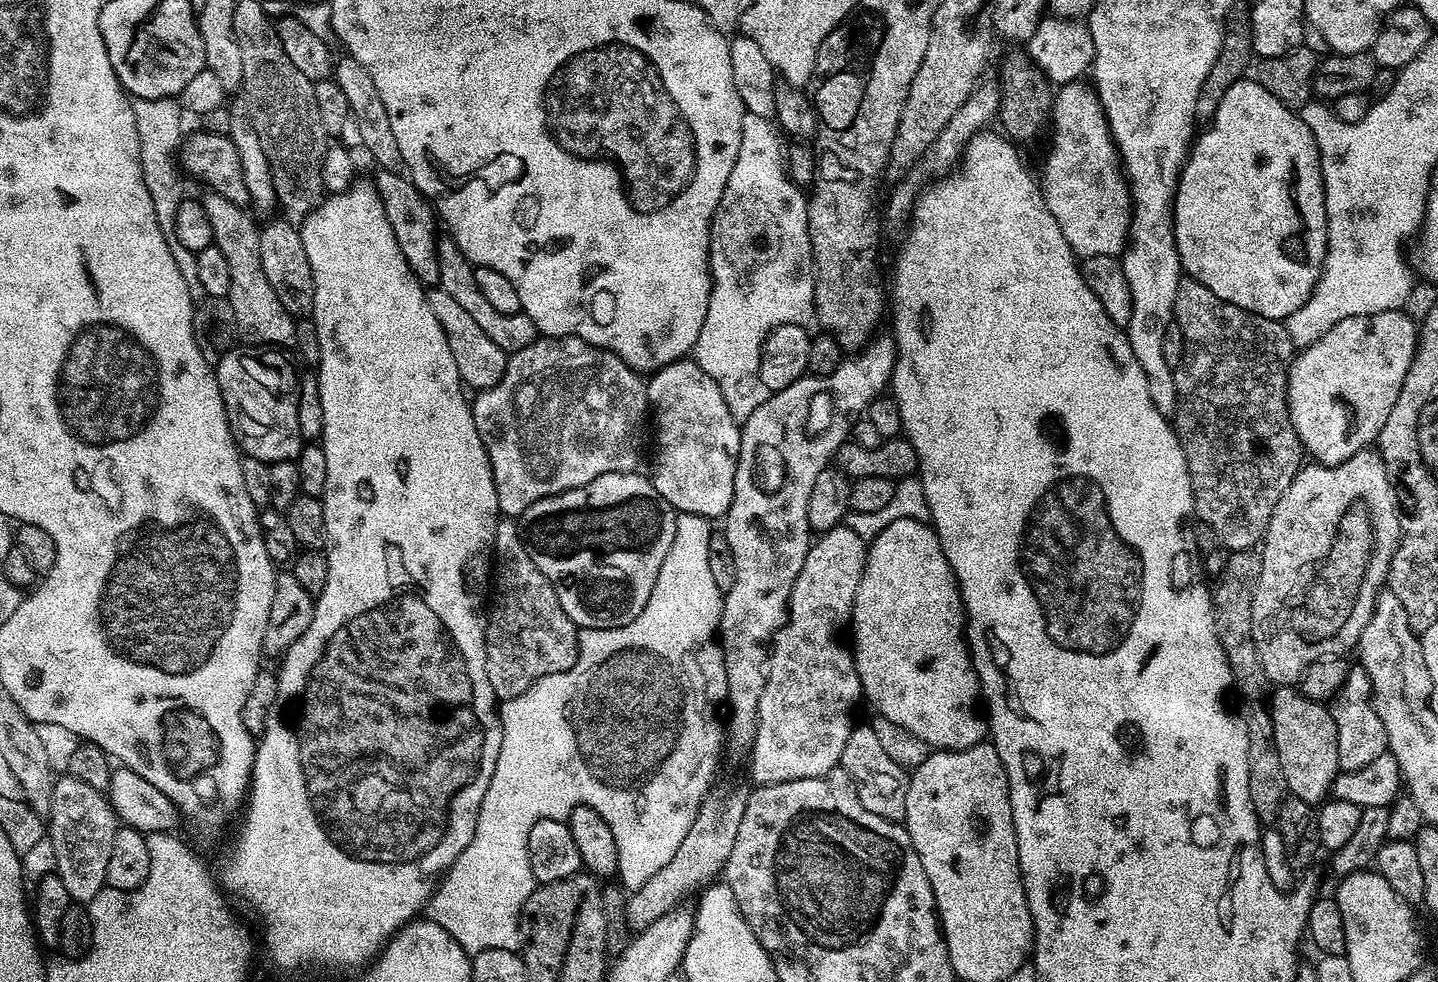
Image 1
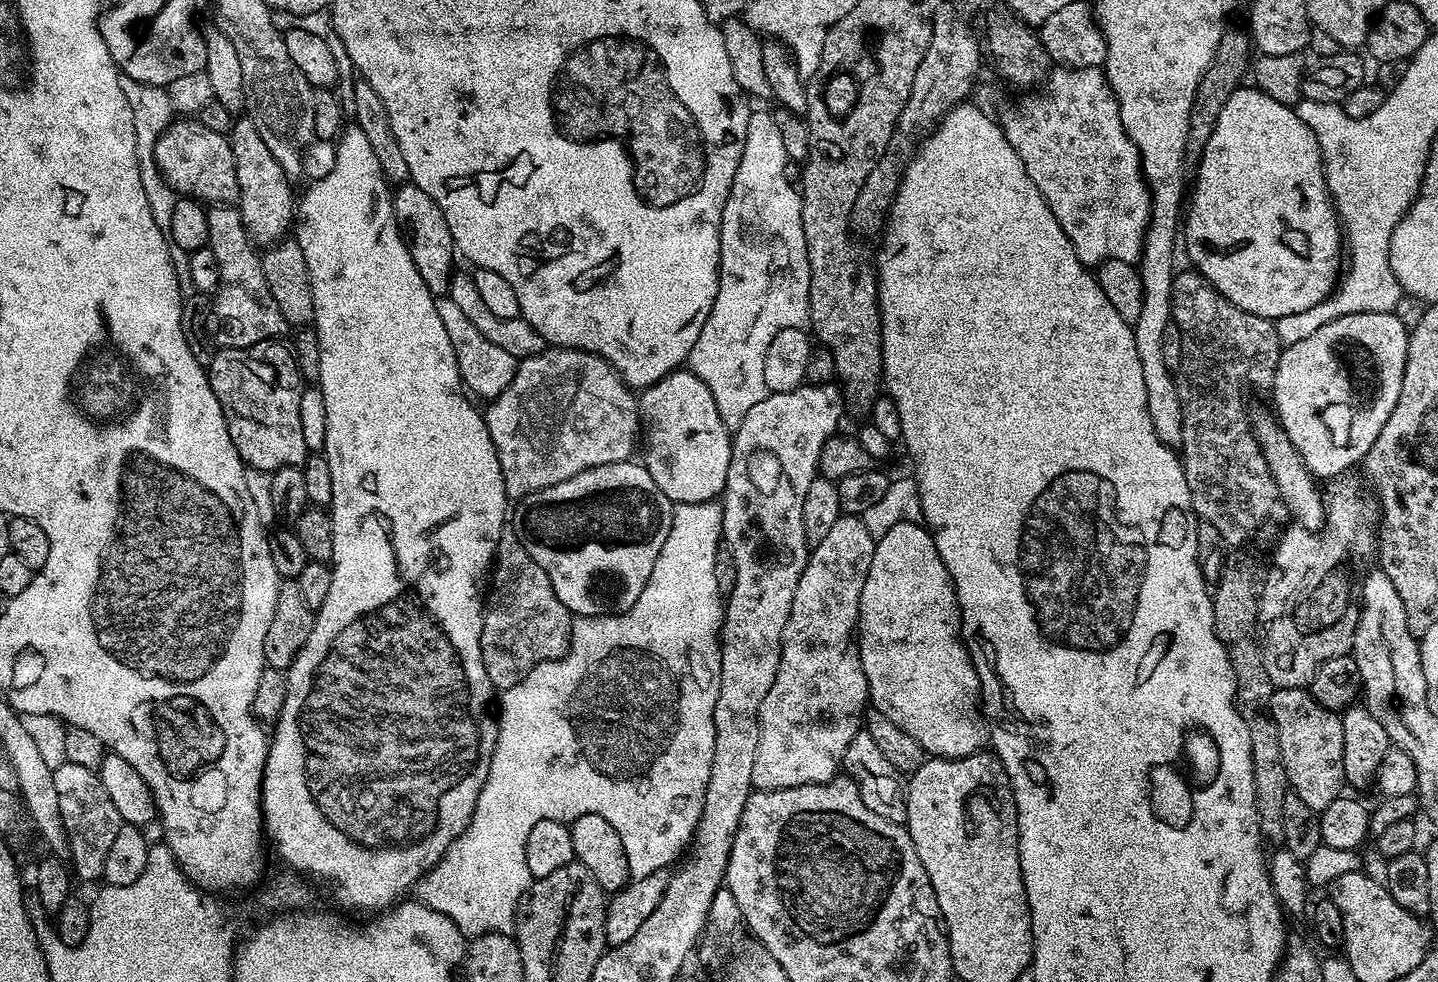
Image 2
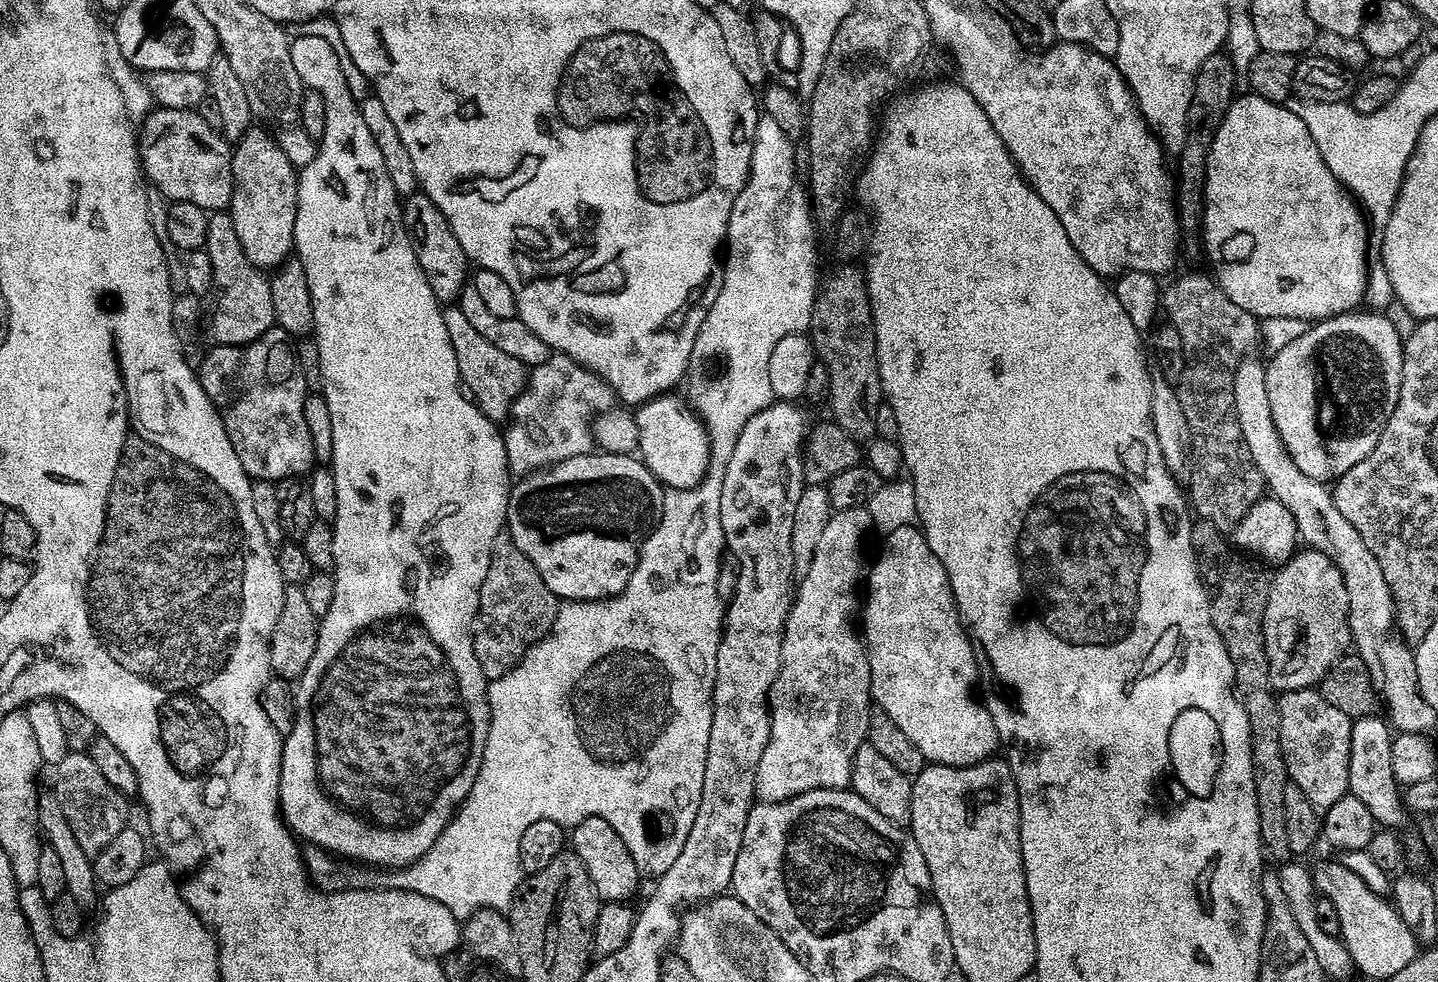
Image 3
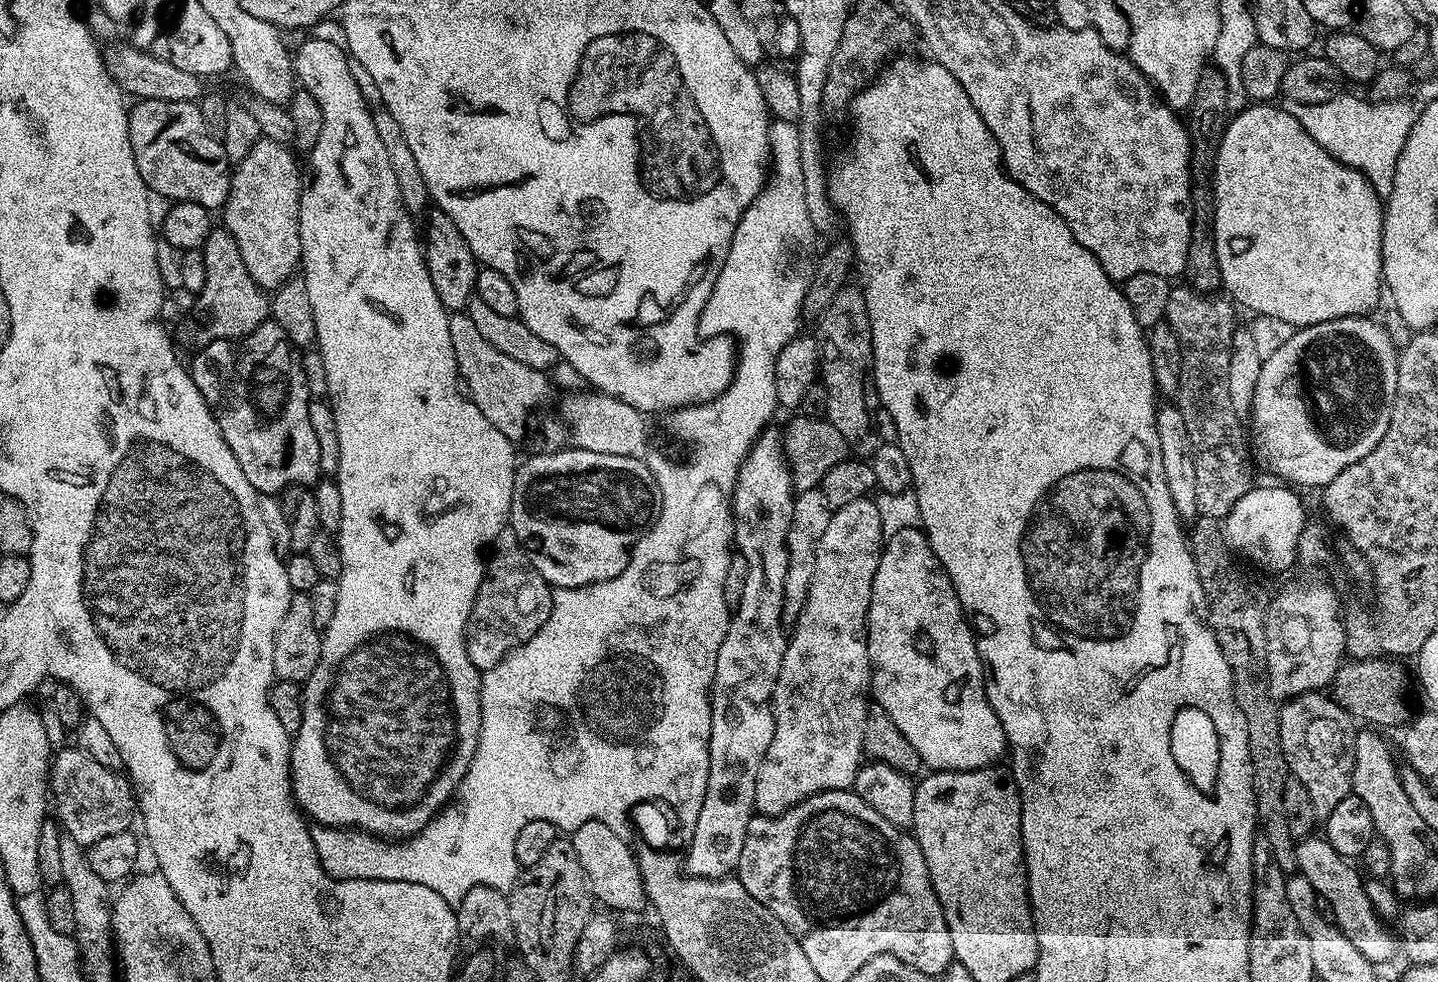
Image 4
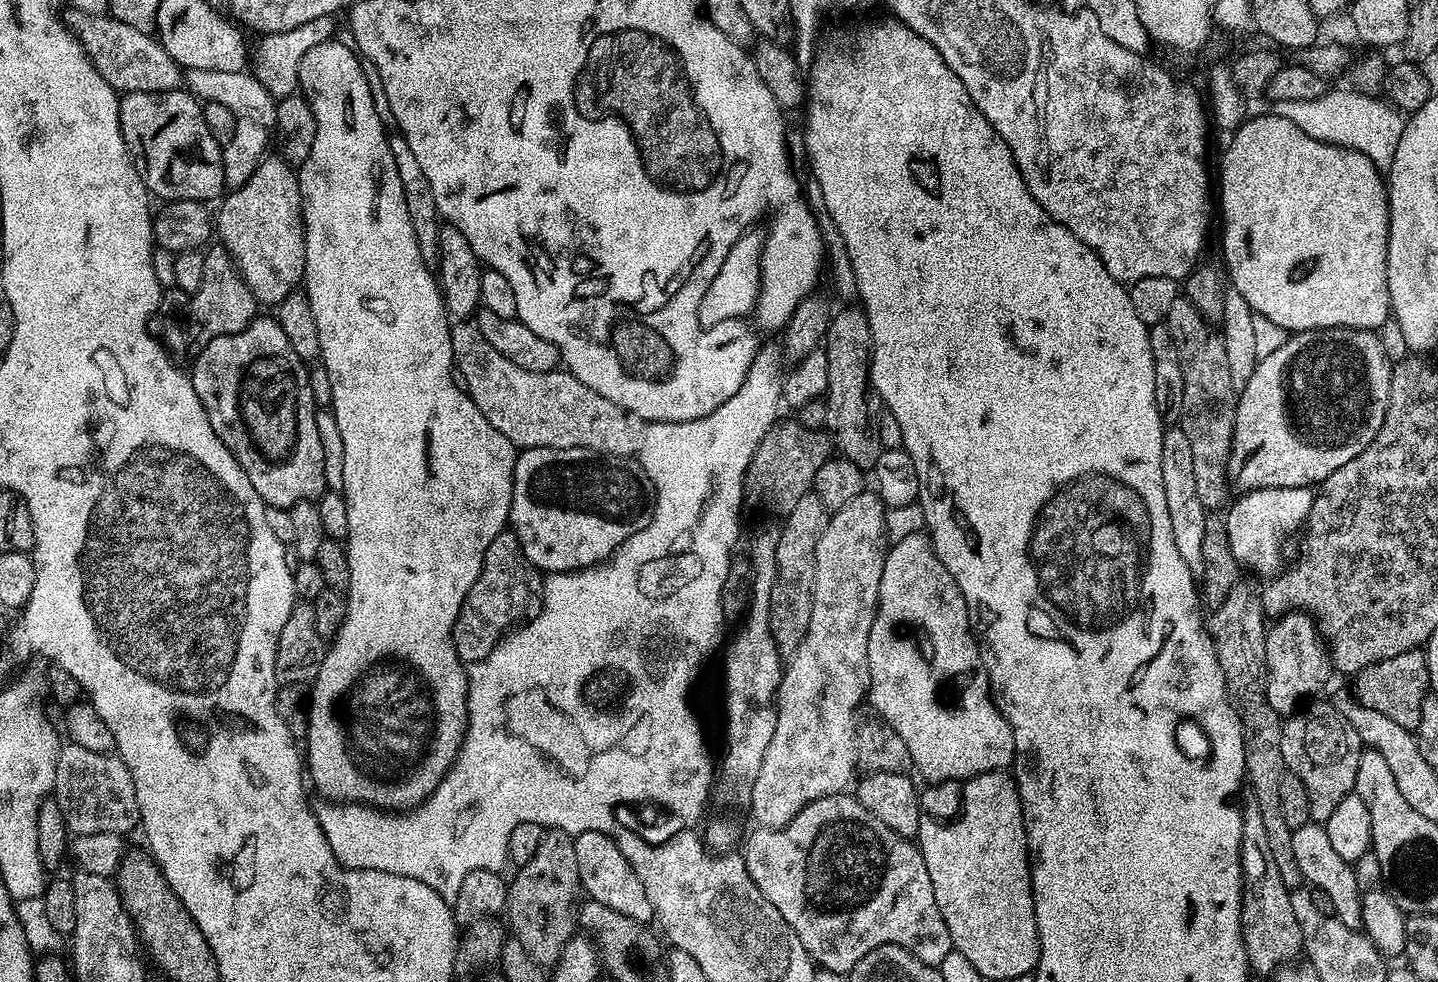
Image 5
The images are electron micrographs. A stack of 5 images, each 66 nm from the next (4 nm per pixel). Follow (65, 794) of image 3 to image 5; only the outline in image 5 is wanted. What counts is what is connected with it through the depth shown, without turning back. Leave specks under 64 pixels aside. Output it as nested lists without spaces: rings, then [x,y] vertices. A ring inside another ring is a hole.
[[[65,743],[61,747],[58,766],[55,768],[55,786],[52,792],[73,835],[123,835],[140,824],[133,775],[115,753],[88,751],[77,744]]]

